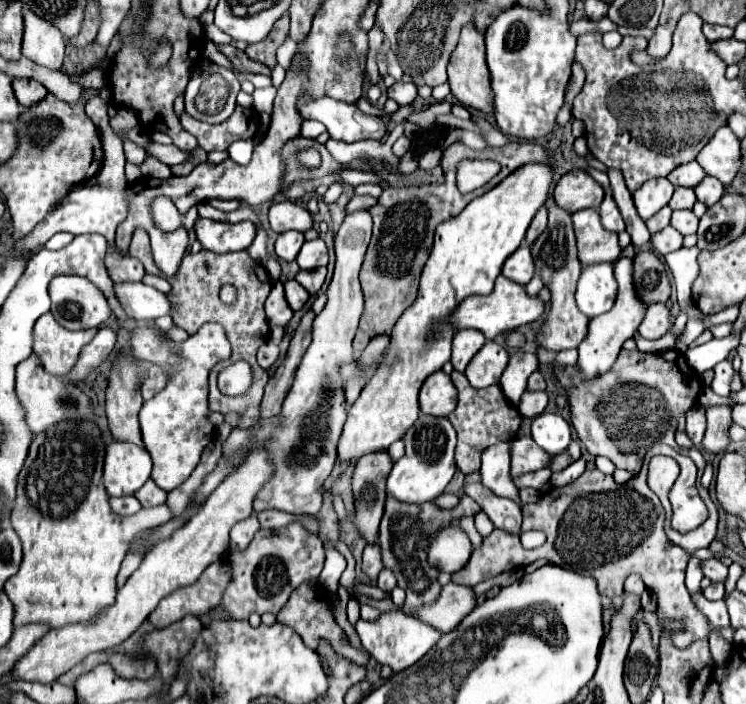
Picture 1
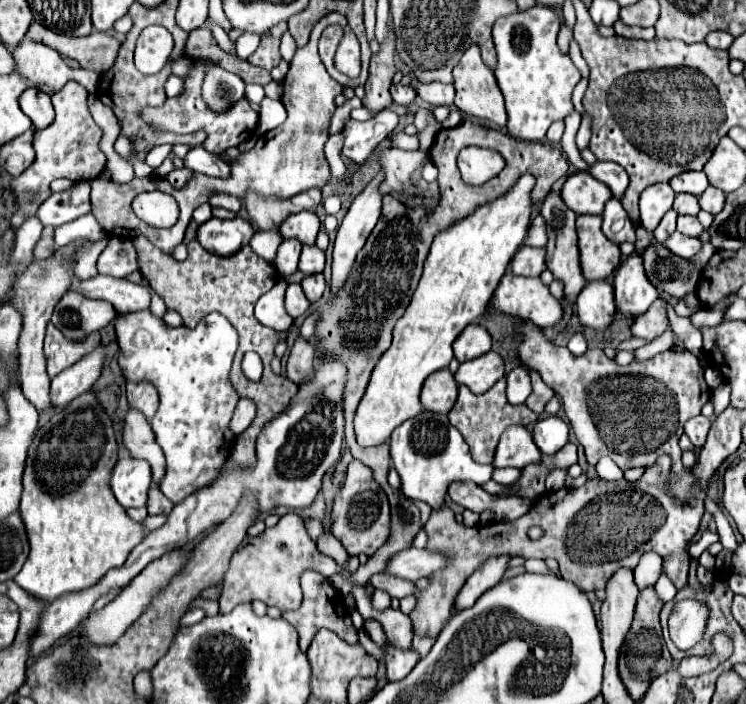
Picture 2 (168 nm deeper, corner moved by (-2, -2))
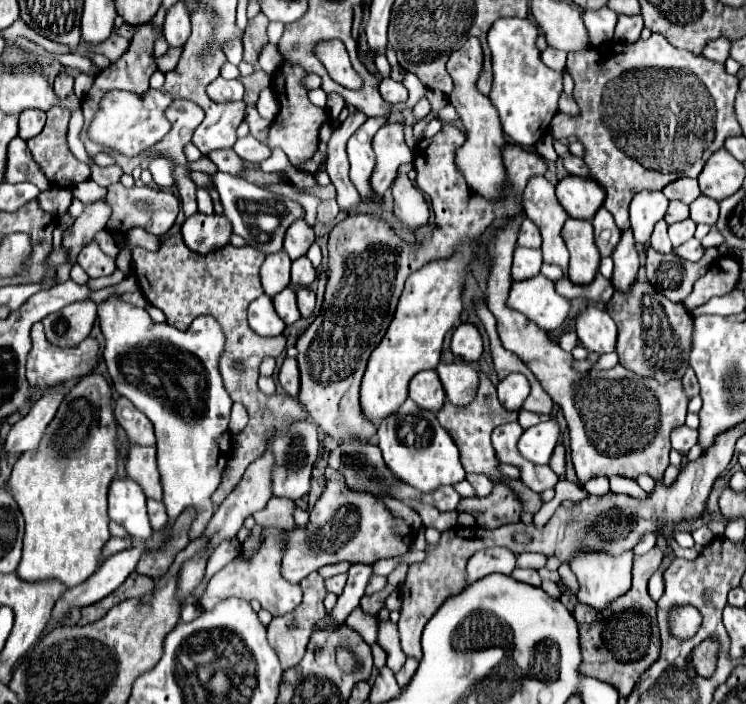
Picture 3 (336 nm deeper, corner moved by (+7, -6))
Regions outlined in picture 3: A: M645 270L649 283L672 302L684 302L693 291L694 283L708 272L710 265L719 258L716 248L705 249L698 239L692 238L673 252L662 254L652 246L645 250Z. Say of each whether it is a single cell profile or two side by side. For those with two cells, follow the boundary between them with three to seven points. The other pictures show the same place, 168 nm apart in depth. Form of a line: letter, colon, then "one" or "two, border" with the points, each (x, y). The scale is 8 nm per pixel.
A: two, border (705, 249), (701, 257), (696, 261), (688, 260), (672, 252)

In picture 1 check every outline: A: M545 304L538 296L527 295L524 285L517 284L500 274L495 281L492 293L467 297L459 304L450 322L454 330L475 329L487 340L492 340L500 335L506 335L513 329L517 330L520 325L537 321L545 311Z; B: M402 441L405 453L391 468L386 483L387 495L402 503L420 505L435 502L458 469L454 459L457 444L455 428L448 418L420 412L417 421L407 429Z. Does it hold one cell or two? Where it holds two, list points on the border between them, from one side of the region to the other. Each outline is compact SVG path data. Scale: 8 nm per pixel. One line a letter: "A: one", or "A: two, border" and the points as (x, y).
A: one
B: one

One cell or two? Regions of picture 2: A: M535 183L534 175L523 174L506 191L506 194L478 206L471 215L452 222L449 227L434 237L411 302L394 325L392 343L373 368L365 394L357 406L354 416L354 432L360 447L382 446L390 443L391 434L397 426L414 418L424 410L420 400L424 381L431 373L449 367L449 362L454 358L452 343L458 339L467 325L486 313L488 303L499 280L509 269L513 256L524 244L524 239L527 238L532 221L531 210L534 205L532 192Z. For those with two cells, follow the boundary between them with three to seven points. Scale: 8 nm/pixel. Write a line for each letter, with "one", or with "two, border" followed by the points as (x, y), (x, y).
A: one

